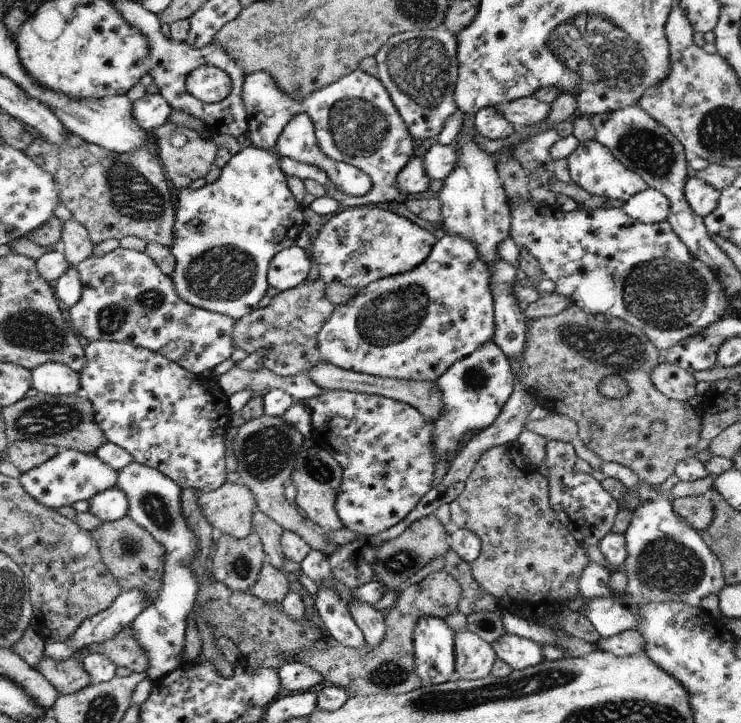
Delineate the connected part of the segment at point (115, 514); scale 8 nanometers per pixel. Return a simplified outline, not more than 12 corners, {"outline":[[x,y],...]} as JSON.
{"outline":[[116,487],[95,494],[89,512],[101,522],[127,515],[126,495]]}

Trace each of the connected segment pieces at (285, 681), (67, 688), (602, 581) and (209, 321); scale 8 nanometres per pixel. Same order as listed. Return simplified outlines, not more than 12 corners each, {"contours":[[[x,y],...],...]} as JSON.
{"contours":[[[294,660],[276,670],[280,688],[290,693],[325,684],[317,672]],[[42,656],[34,668],[59,695],[90,684],[73,656],[54,662]],[[589,562],[577,582],[584,600],[617,597],[607,588],[608,570]],[[144,252],[91,254],[71,328],[195,376],[235,321],[182,302]]]}

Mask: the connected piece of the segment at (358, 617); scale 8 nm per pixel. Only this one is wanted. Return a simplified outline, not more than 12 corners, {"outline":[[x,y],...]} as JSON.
{"outline":[[358,601],[348,603],[366,646],[385,635],[384,613]]}

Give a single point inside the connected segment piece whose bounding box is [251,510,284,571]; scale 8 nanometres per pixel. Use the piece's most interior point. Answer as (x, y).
(268, 531)

